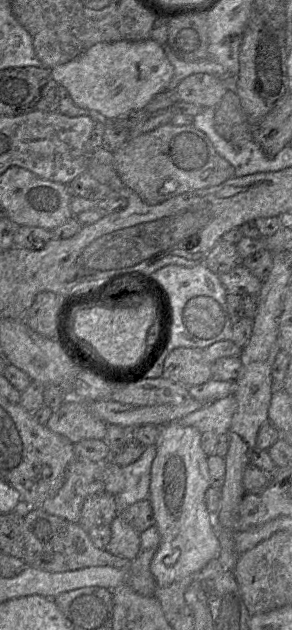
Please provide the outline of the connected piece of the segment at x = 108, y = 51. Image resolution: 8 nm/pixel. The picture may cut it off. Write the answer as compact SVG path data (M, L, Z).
M151 38L100 42L75 59L51 68L51 79L65 87L79 107L94 111L104 120L113 120L129 111L144 109L157 93L167 89L173 67L163 47Z

